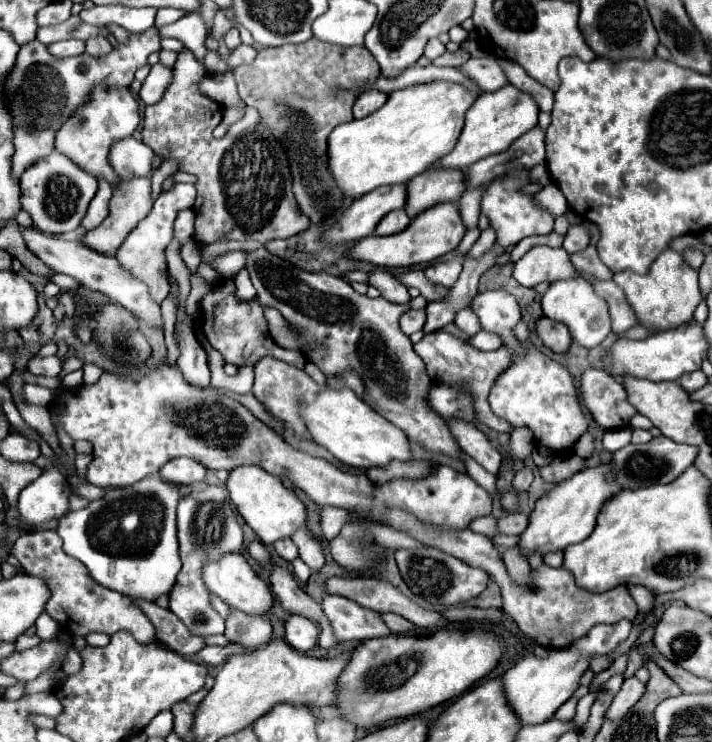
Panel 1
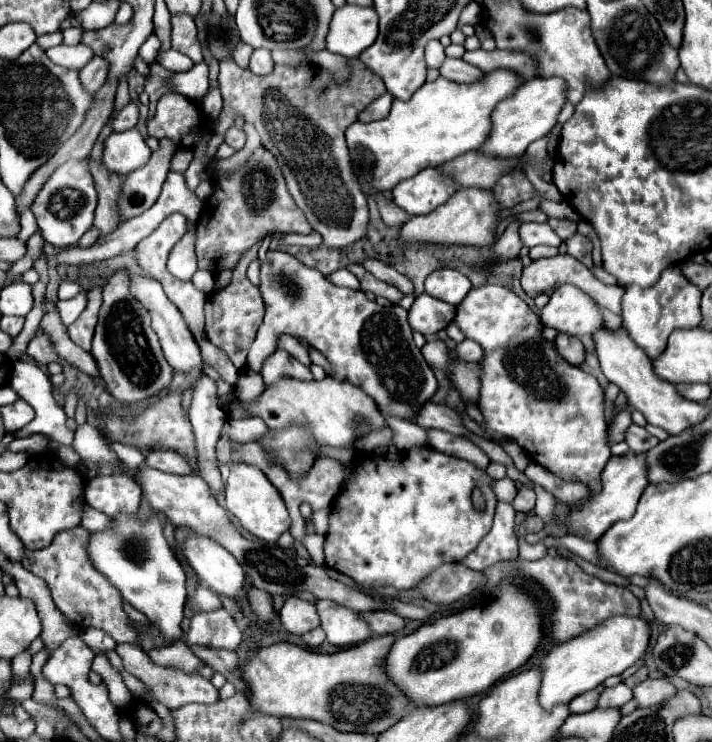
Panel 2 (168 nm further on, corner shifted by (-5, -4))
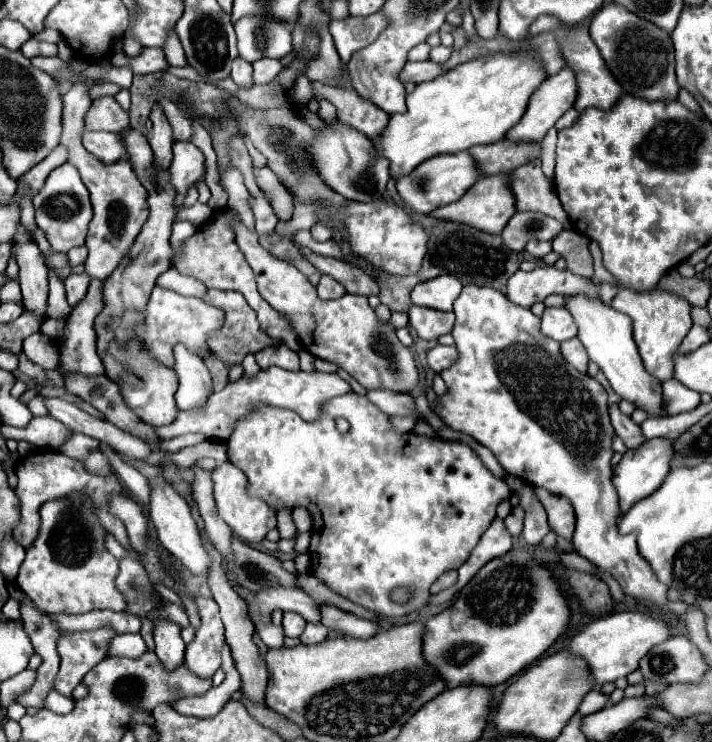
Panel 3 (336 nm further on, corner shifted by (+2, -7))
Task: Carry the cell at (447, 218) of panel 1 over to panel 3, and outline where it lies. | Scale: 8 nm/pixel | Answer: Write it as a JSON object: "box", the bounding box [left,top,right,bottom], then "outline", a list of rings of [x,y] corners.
{"box":[434,174,516,234],"outline":[[[494,174],[480,178],[458,202],[446,204],[444,208],[434,210],[436,218],[452,218],[454,222],[468,222],[478,230],[488,230],[490,234],[500,234],[508,220],[516,214],[516,198],[510,190],[510,174]]]}

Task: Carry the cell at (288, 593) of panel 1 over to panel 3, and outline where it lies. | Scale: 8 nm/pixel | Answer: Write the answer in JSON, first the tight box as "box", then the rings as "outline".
{"box":[284,612,306,636],"outline":[[[294,612],[284,614],[284,632],[286,636],[300,636],[306,628],[306,620]]]}

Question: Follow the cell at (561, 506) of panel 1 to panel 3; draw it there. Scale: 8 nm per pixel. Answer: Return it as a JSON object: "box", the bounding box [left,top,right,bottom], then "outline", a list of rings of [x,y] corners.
{"box":[612,438,676,512],"outline":[[[652,438],[652,440],[646,440],[642,446],[628,450],[622,456],[622,462],[614,468],[614,476],[612,476],[622,512],[628,512],[636,500],[650,496],[662,486],[662,482],[666,480],[670,472],[670,460],[674,456],[674,442],[676,440],[670,440],[670,438]]]}

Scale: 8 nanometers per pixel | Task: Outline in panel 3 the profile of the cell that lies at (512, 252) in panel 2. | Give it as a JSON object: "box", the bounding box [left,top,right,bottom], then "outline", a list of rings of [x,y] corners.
{"box":[502,212,562,252],"outline":[[[516,212],[506,228],[502,230],[504,246],[510,246],[510,250],[522,252],[524,246],[534,240],[552,240],[556,234],[560,234],[562,224],[556,218],[550,218],[540,212]]]}

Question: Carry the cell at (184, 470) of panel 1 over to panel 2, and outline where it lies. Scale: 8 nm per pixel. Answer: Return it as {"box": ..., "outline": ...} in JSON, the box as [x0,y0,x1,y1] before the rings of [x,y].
{"box":[145,451,195,475],"outline":[[[151,451],[151,455],[147,455],[145,459],[145,465],[165,471],[165,473],[173,473],[173,475],[195,473],[195,467],[175,451]]]}

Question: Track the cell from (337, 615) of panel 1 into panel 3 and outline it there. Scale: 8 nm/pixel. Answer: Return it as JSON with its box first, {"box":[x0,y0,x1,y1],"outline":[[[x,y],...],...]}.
{"box":[248,586,320,624],"outline":[[[274,586],[274,588],[260,590],[254,594],[254,598],[248,606],[248,614],[250,614],[252,622],[270,622],[274,610],[304,614],[306,622],[320,624],[318,604],[314,600],[310,600],[310,596],[298,588]]]}

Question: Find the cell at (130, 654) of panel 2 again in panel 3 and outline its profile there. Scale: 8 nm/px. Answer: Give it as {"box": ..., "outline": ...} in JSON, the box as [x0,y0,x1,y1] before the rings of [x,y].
{"box":[172,644,240,718],"outline":[[[224,644],[221,651],[222,666],[226,673],[226,680],[220,686],[214,686],[208,690],[208,694],[196,696],[196,698],[182,698],[180,702],[174,702],[172,706],[188,716],[196,718],[212,718],[216,716],[232,698],[234,692],[240,690],[240,674],[234,665],[231,650],[228,644]]]}

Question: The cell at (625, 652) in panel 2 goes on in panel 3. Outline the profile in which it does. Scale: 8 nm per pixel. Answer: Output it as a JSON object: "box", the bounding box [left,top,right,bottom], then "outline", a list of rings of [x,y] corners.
{"box":[568,612,672,688],"outline":[[[618,612],[590,622],[582,632],[578,632],[570,640],[568,650],[582,656],[588,662],[588,668],[596,680],[596,686],[600,688],[606,682],[614,682],[634,672],[638,668],[638,662],[654,646],[666,642],[672,636],[670,630],[672,630],[670,624],[666,620],[660,620],[658,616],[650,616],[642,612]]]}

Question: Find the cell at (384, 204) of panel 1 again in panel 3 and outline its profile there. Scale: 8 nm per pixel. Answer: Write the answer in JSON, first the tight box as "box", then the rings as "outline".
{"box":[398,152,480,214],"outline":[[[458,152],[458,154],[438,154],[434,158],[424,160],[416,170],[402,176],[398,180],[398,192],[406,206],[410,206],[414,212],[430,214],[440,206],[446,206],[450,202],[460,200],[466,190],[480,180],[480,170],[476,160],[470,156],[470,152]]]}

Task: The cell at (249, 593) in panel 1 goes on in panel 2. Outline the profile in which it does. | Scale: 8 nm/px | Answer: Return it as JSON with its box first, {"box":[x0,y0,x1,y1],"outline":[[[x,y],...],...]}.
{"box":[183,537,245,599],"outline":[[[207,537],[187,539],[183,553],[197,577],[215,593],[235,599],[245,589],[245,571],[235,555]]]}

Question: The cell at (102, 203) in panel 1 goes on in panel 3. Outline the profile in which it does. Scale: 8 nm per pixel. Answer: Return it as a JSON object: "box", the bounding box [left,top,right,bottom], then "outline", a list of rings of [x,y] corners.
{"box":[68,246,88,266],"outline":[[[78,246],[78,248],[72,248],[68,252],[68,260],[72,266],[78,266],[78,264],[84,264],[86,262],[86,256],[88,256],[88,248],[86,246]]]}

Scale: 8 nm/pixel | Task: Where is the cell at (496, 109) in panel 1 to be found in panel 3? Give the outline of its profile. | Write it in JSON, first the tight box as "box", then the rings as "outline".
{"box":[506,68,578,142],"outline":[[[570,68],[560,70],[550,76],[542,86],[532,94],[530,104],[522,120],[508,130],[506,138],[524,138],[528,142],[538,142],[546,132],[556,124],[556,120],[574,106],[578,96],[576,76]]]}

